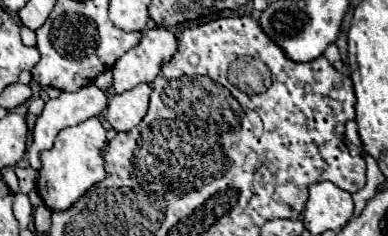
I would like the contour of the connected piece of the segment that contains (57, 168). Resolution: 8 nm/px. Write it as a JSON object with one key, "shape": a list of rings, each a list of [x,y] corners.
{"shape":[[[96,116],[58,132],[54,146],[40,156],[42,168],[38,170],[38,180],[36,180],[38,194],[50,210],[68,210],[90,186],[104,180],[106,142],[108,142],[106,130],[102,128]]]}

